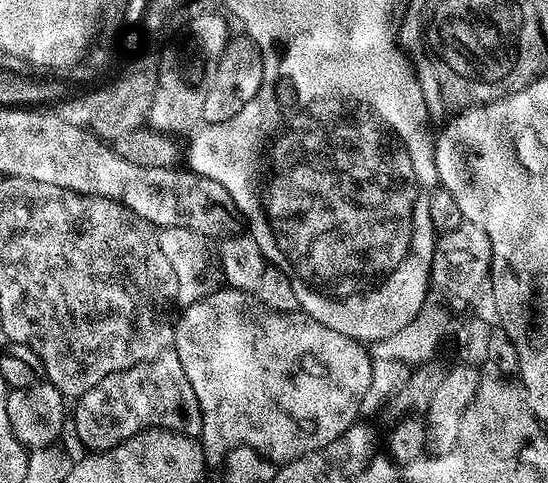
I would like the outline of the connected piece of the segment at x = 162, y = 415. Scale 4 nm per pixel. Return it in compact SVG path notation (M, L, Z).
M172 350L127 370L107 374L99 386L91 386L87 394L76 397L75 404L77 409L74 412L72 409L71 419L89 452L106 452L149 428L167 428L197 438L203 426L199 398L191 390L191 381L187 379L187 370L183 370L183 362L179 362L179 354Z

